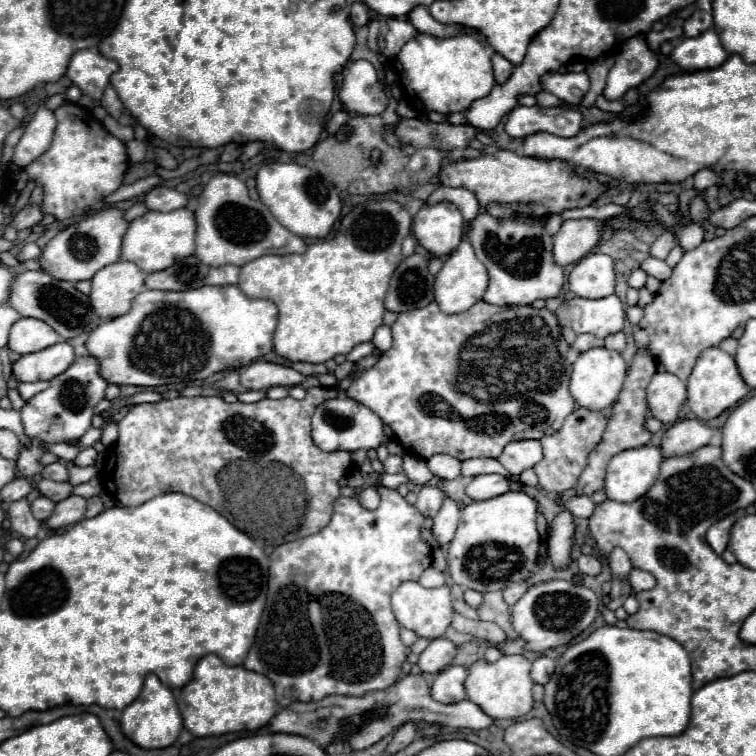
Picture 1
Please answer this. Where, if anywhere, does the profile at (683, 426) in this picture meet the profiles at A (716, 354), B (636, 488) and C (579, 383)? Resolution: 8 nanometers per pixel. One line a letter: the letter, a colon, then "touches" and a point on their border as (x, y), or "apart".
A: touches (703, 420)
B: touches (660, 450)
C: apart

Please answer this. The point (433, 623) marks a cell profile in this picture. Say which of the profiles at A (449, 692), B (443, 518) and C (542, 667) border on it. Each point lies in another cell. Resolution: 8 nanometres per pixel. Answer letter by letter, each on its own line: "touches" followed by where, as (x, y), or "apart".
A: apart
B: apart
C: apart

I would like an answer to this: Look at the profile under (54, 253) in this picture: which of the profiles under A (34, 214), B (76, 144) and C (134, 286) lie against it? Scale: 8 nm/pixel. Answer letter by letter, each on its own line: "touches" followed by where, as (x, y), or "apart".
A: apart
B: touches (85, 213)
C: touches (103, 267)

